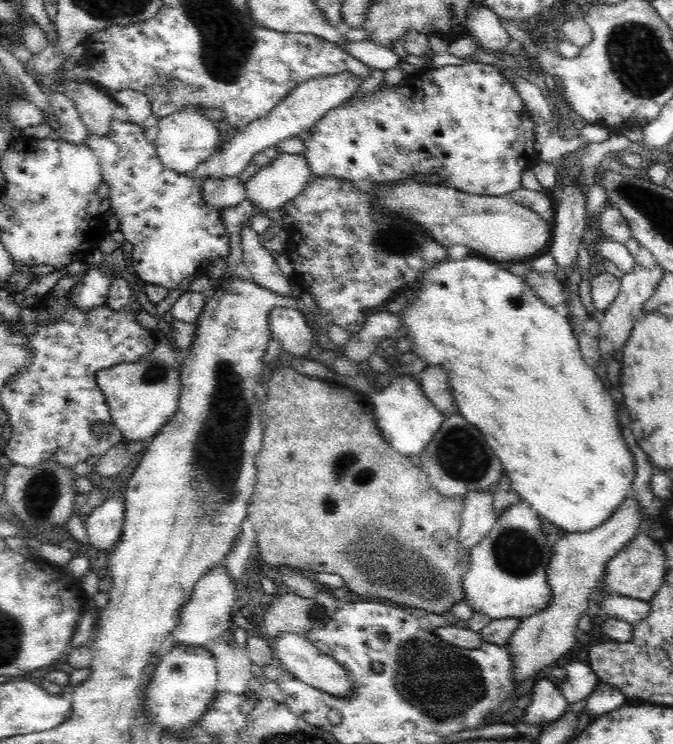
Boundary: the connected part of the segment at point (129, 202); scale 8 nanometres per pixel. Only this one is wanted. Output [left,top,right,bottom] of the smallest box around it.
[85,120,230,290]

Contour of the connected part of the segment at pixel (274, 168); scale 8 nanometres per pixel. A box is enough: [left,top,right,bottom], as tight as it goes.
[246,154,312,210]

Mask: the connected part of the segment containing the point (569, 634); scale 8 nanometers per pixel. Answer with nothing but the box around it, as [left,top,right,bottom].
[507,495,643,687]

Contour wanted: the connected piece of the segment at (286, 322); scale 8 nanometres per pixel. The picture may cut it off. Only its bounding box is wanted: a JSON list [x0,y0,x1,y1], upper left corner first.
[268,307,317,357]

